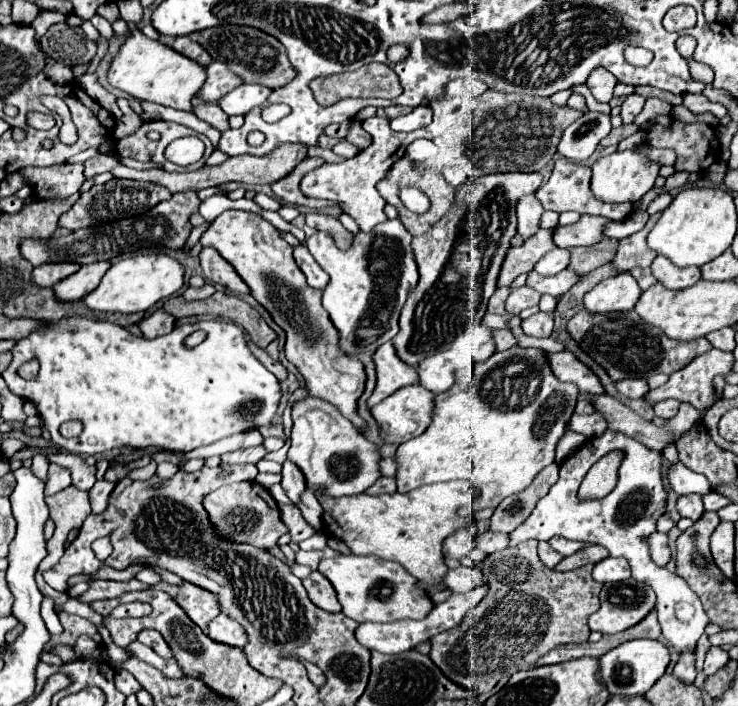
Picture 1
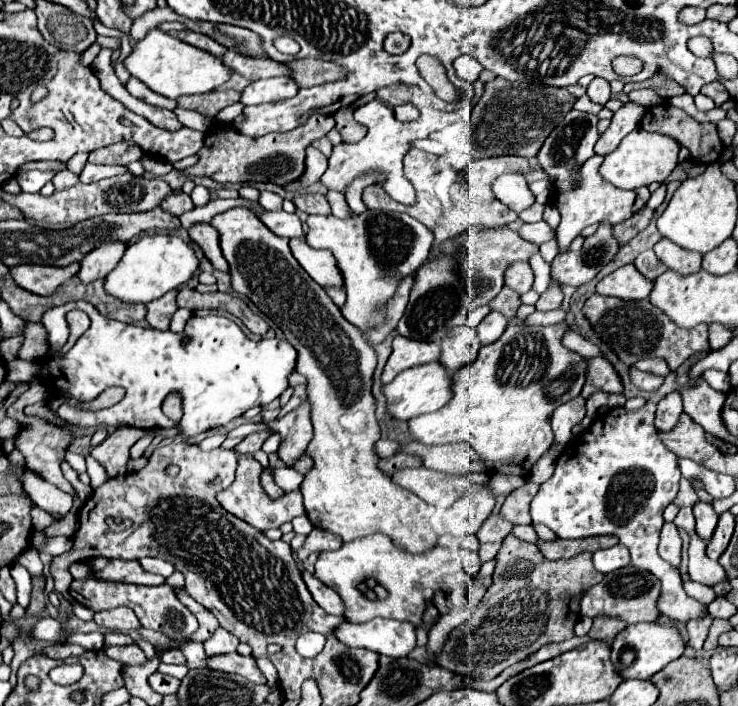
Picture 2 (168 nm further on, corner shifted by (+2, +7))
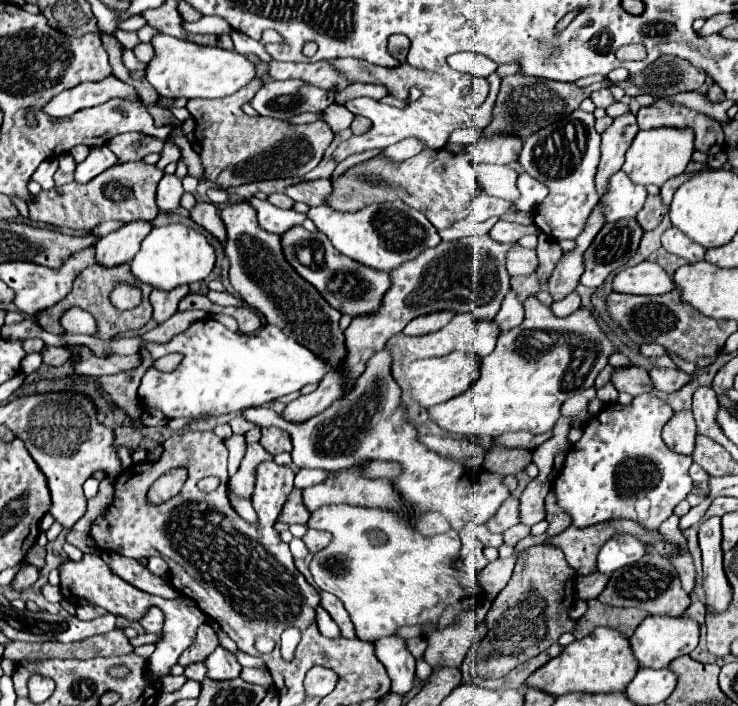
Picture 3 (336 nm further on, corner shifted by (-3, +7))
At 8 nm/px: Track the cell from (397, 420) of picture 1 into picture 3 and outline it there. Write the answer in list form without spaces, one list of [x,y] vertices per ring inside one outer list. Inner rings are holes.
[[[454,351],[452,355],[444,355],[444,357],[436,357],[436,359],[420,359],[414,361],[408,371],[406,371],[406,381],[412,387],[412,399],[422,405],[424,409],[430,409],[434,405],[440,405],[460,393],[464,393],[472,381],[478,379],[478,357],[476,355],[468,355],[468,353],[460,353]]]

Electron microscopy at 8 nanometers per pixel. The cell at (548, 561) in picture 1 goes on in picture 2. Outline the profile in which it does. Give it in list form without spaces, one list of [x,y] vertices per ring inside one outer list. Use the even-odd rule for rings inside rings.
[[[515,525],[513,527],[513,531],[511,531],[511,535],[515,535],[517,539],[521,539],[521,541],[529,541],[529,543],[537,543],[537,535],[535,535],[535,529],[531,527],[531,525]]]

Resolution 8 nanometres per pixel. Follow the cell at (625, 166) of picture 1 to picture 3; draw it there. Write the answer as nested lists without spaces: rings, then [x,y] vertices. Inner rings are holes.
[[[660,127],[660,129],[648,129],[638,131],[634,137],[630,149],[626,151],[626,161],[622,165],[624,173],[630,177],[632,183],[638,185],[658,185],[662,187],[668,179],[684,173],[686,165],[690,163],[690,157],[694,153],[694,135],[692,131],[676,131],[672,127]]]

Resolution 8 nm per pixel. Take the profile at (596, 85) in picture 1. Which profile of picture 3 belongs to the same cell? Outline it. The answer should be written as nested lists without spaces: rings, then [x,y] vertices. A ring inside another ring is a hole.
[[[598,89],[598,91],[594,91],[594,93],[590,95],[590,99],[594,101],[596,107],[604,107],[604,109],[614,103],[614,97],[612,97],[612,93],[610,93],[608,89]]]

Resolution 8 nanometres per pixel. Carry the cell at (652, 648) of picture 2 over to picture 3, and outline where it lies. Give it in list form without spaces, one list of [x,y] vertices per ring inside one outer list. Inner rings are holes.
[[[646,617],[628,641],[630,641],[632,653],[634,653],[640,667],[664,669],[676,657],[688,655],[698,645],[698,637],[700,637],[700,627],[694,619],[686,619],[686,617]]]

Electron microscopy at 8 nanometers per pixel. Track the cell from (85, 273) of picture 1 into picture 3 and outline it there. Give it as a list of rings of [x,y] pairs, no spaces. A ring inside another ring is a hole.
[[[132,221],[122,229],[104,235],[94,245],[96,263],[102,267],[116,267],[122,263],[130,263],[140,249],[142,239],[150,233],[152,223],[148,221]]]

